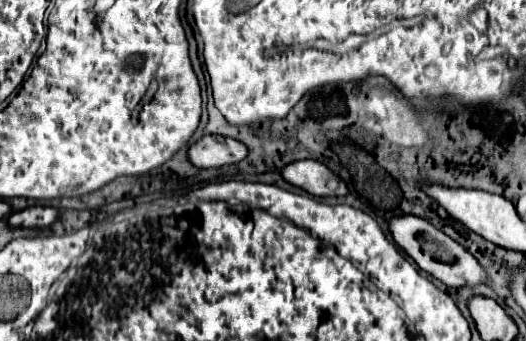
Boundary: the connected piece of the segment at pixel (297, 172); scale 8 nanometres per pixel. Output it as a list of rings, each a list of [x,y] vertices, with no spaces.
[[[295,161],[291,165],[285,165],[281,169],[281,175],[287,183],[301,187],[303,191],[317,197],[323,195],[345,195],[347,185],[343,185],[343,179],[331,173],[323,163],[319,161]]]

